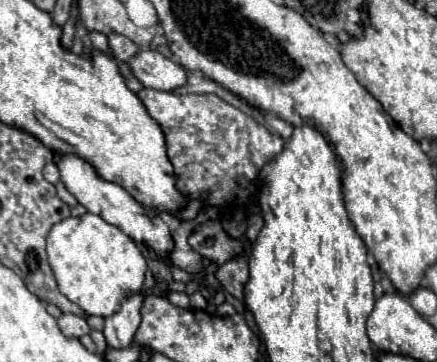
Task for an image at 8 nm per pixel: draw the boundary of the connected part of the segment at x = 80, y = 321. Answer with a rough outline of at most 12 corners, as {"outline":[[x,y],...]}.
{"outline":[[62,314],[58,326],[66,336],[90,332],[86,320],[74,314]]}

